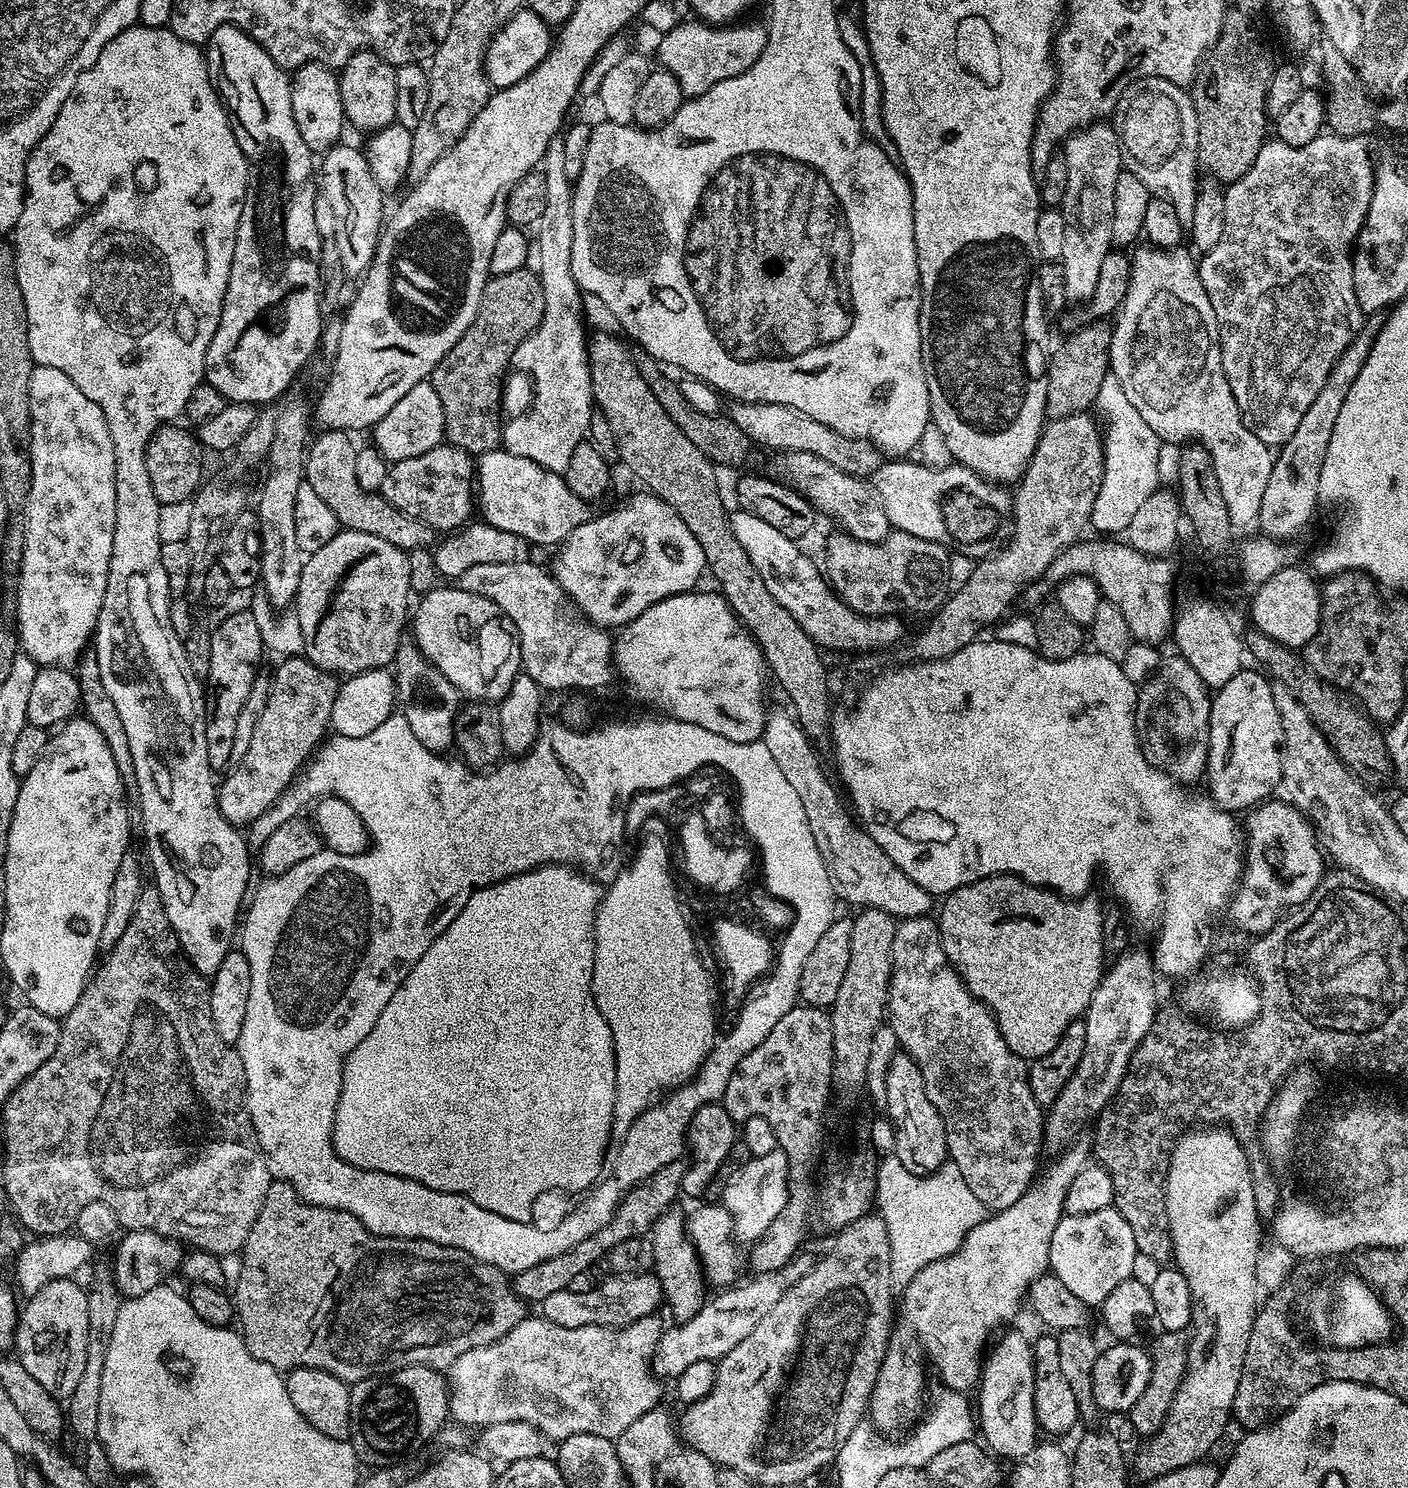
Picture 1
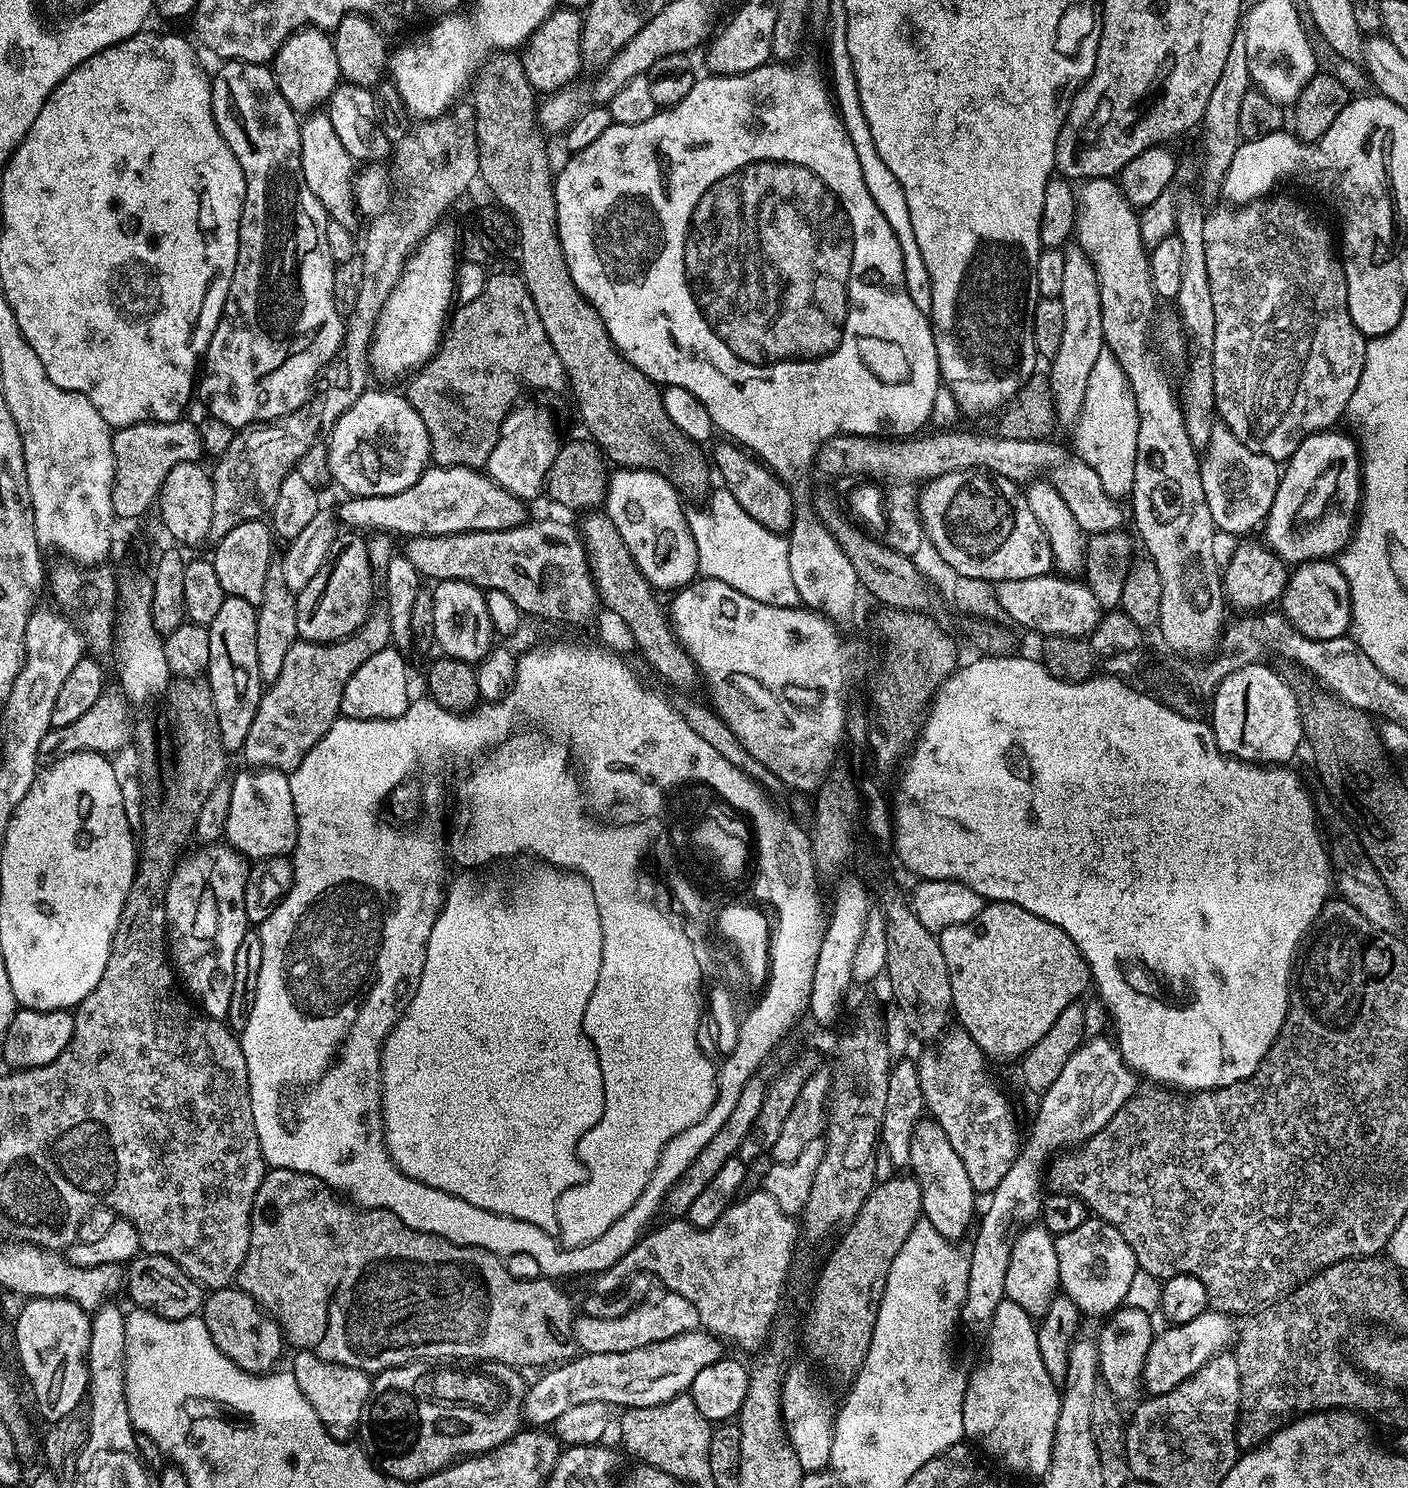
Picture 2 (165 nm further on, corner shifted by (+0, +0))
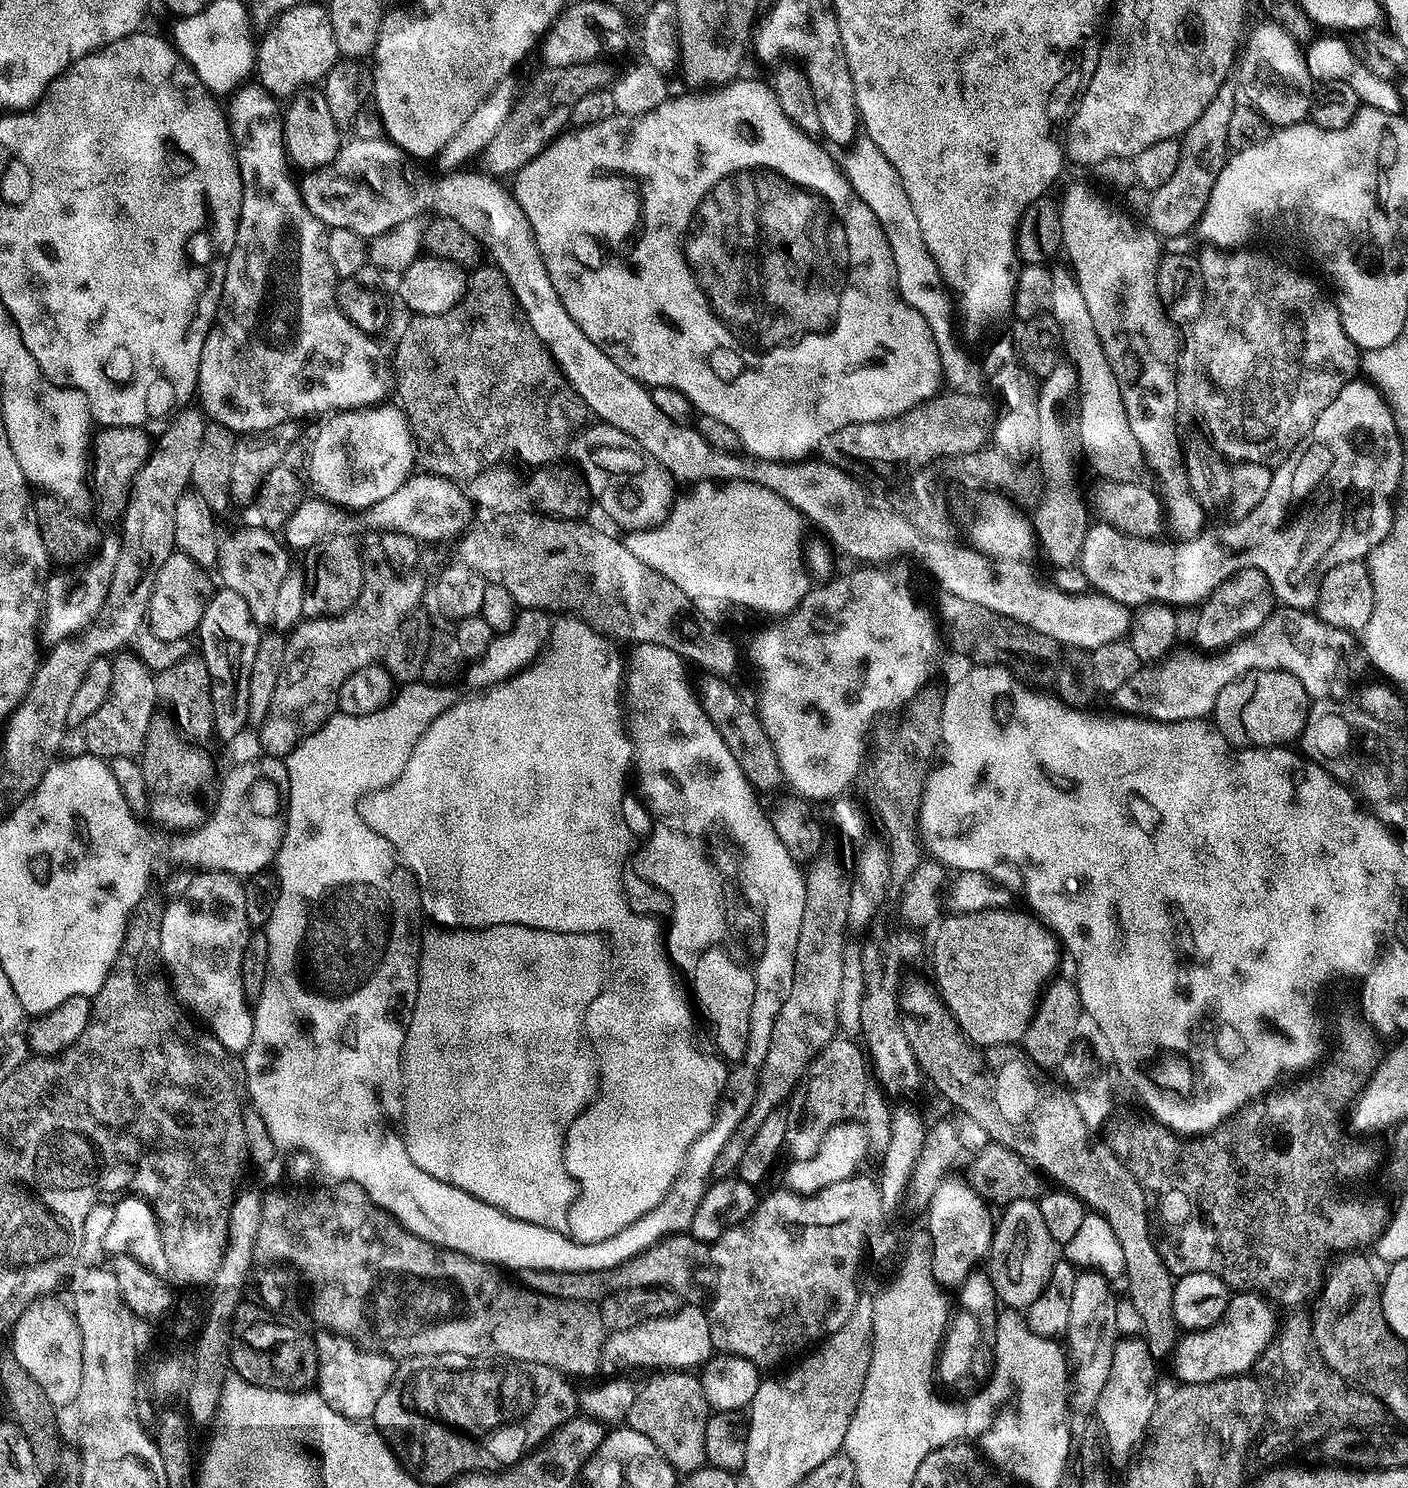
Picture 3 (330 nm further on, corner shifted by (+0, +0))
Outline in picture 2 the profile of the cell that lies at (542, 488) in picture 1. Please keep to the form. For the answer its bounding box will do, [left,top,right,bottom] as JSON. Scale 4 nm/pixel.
[338,466,529,537]

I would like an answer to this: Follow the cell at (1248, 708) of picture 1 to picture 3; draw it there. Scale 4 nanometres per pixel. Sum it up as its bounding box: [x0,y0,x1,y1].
[1214,670,1310,748]

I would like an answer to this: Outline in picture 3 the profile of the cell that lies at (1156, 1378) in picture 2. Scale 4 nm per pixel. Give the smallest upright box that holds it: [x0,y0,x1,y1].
[1174,1291,1278,1384]

